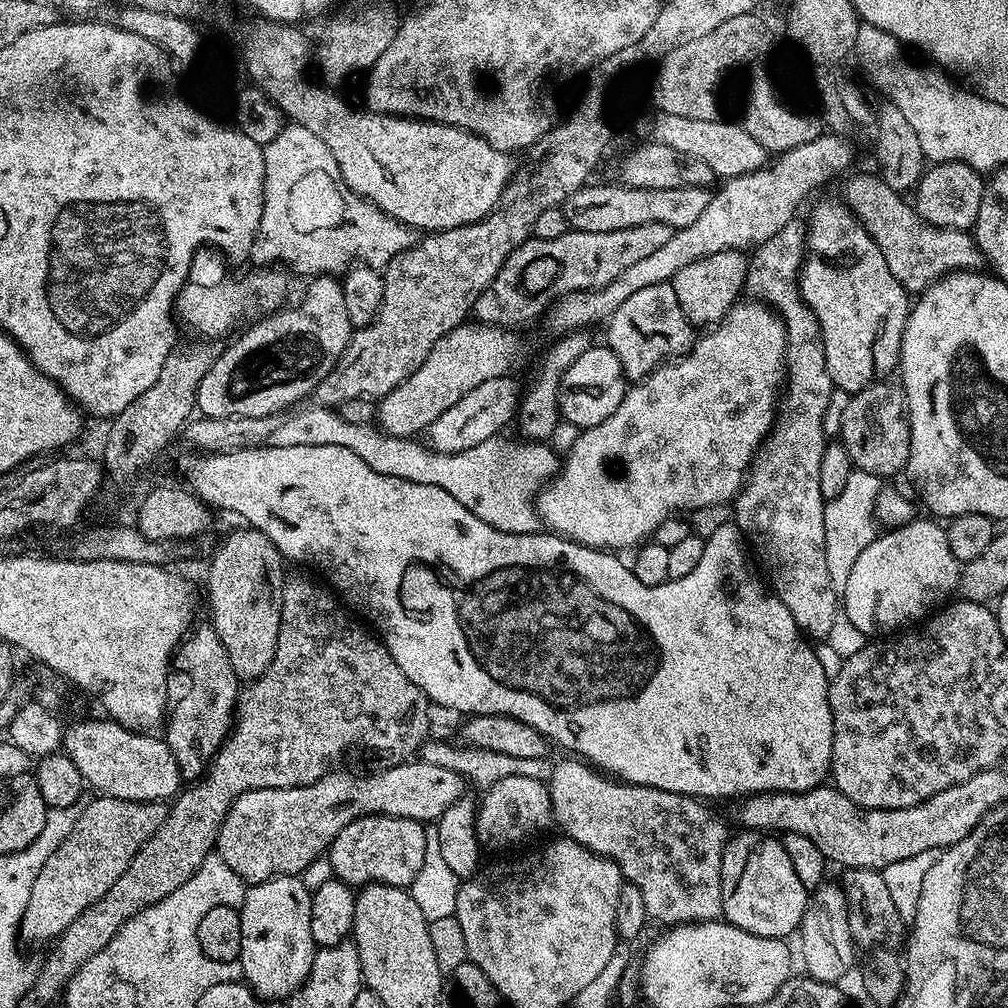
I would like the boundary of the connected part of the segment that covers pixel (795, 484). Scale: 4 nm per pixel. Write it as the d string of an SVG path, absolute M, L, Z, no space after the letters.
M796 222L788 223L766 242L762 242L751 253L748 273L744 279L747 295L753 301L763 302L784 322L784 334L788 345L784 349L786 361L786 383L778 400L778 411L767 440L753 458L746 473L743 488L736 493L734 523L744 536L747 547L760 563L759 571L767 587L790 610L801 633L809 637L827 637L830 626L834 626L838 615L838 596L830 582L830 570L826 570L826 526L824 525L825 500L818 490L818 469L822 467L824 437L824 415L832 404L834 385L824 357L824 343L820 337L820 324L812 315L804 299L800 297L800 267L804 265L806 232Z

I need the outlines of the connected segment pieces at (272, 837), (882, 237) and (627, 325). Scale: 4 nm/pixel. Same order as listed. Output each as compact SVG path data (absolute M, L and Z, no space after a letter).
M419 758L407 762L396 762L393 768L384 768L381 772L372 772L369 776L359 776L356 772L339 772L333 770L322 779L301 788L267 788L250 790L242 794L230 806L226 818L220 827L216 839L215 851L238 874L240 879L249 885L261 884L274 876L300 876L311 866L312 860L325 855L329 844L350 822L363 816L397 816L421 822L432 822L439 819L442 813L461 799L463 795L463 777L452 769L434 766Z
M879 175L852 176L843 181L842 204L870 234L870 238L882 250L890 274L909 294L919 294L936 283L941 276L961 270L981 267L980 249L967 231L954 227L935 228L916 215L911 203L903 204L901 193L891 189Z
M665 282L646 286L635 294L630 294L618 310L606 322L608 328L607 347L611 348L625 377L629 381L639 382L656 371L661 364L673 358L683 358L692 350L694 326L682 314L678 306L678 294L674 294L671 283Z

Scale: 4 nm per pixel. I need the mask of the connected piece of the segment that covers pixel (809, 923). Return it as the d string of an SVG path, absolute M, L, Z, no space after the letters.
M822 883L809 895L808 905L798 929L799 936L800 952L804 955L804 964L808 967L806 972L811 979L821 980L824 984L836 984L851 970L852 963L854 968L858 949L852 943L848 903L839 883Z

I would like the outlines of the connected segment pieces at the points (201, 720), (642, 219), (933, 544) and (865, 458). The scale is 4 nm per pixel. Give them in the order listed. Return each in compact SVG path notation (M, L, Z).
M193 631L191 635L180 641L180 647L176 649L174 657L175 671L184 672L180 680L180 697L173 699L170 711L166 716L166 728L168 733L163 733L163 740L167 742L170 754L174 756L176 768L180 771L185 781L195 782L208 771L208 764L216 756L216 751L224 745L228 739L228 733L232 731L234 717L236 715L236 702L240 699L242 682L234 674L234 666L230 666L230 658L226 658L226 650L222 642L216 637L215 632Z
M594 184L579 188L564 200L562 209L569 229L577 232L613 232L653 221L667 224L673 230L685 228L694 222L694 218L698 218L698 214L702 214L702 210L706 210L710 199L709 191L705 188L664 188L656 193L649 188L633 190L623 186L610 188L606 184Z
M916 518L911 524L877 535L870 546L858 554L850 578L842 585L842 612L862 630L864 637L892 634L913 622L923 621L937 605L953 595L961 565L954 554L950 554L944 528L936 525L939 523L935 519L927 519Z
M877 382L847 397L848 405L840 412L839 443L850 454L853 469L881 478L896 476L908 466L910 432L904 407L904 393L899 383Z

